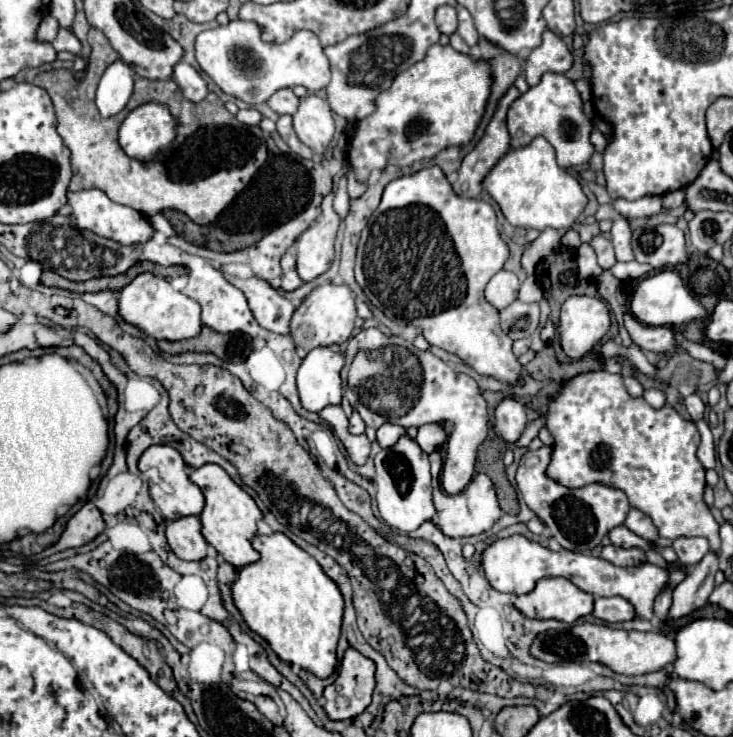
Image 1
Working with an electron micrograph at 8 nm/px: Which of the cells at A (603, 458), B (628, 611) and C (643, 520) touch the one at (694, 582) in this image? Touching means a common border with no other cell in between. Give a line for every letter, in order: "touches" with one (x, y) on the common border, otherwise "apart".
A: touches (715, 553)
B: apart
C: apart

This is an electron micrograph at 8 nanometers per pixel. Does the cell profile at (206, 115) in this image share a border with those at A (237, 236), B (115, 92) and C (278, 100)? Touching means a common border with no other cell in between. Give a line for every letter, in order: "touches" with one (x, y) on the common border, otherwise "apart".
A: touches (223, 209)
B: touches (98, 108)
C: apart

